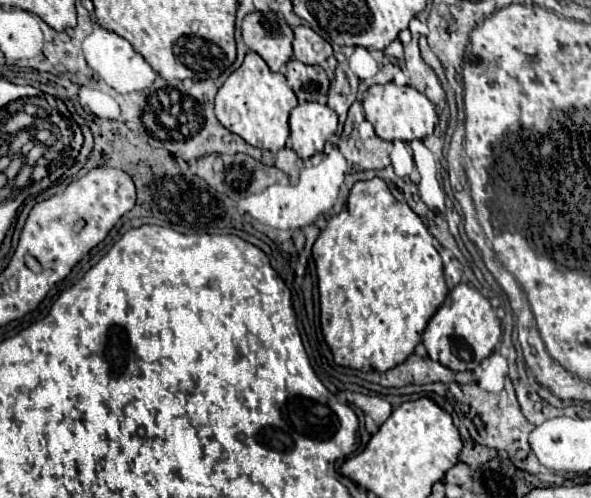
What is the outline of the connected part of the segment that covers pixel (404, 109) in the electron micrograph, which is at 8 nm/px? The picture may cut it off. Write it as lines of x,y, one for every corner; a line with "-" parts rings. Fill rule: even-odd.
395,83
369,87
369,91
363,99
363,111
365,111
365,119
373,125
375,133
385,141
423,139
433,133
433,127
439,121
435,105
421,91
417,91
415,87
409,87
409,85
399,87

